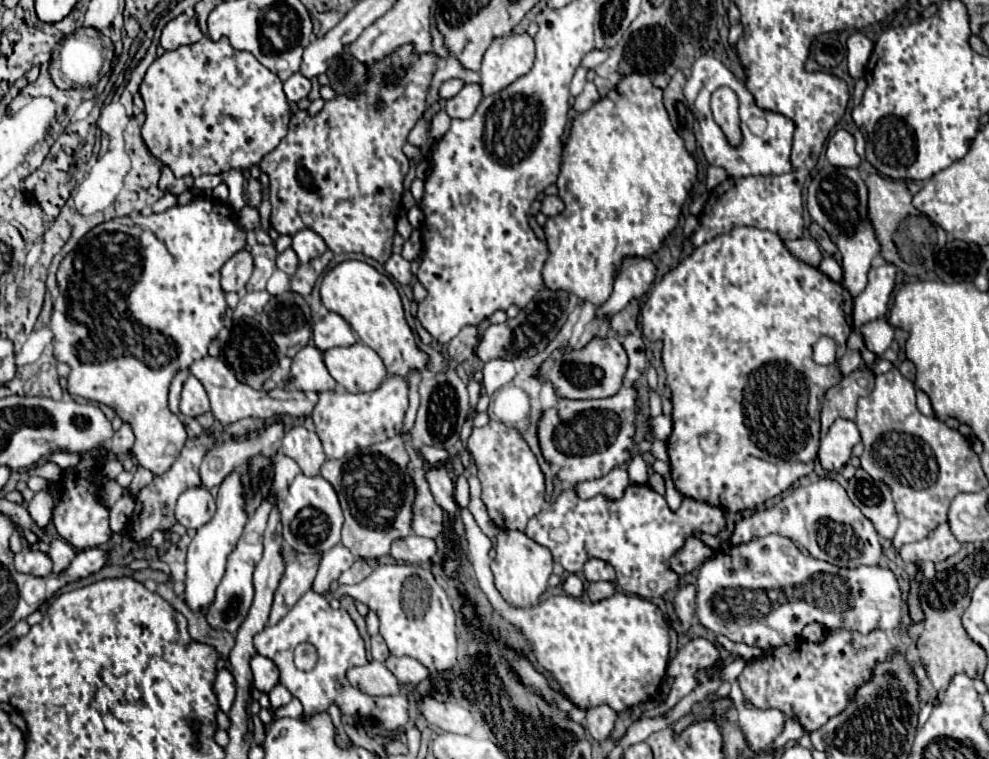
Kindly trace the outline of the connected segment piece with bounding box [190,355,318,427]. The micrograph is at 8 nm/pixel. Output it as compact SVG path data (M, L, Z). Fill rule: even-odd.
M210 355L192 363L190 373L194 377L198 377L198 381L204 385L204 389L210 397L212 413L220 421L222 427L228 427L244 417L260 417L260 415L280 415L280 417L294 417L294 419L308 417L318 403L318 393L314 393L314 391L308 391L308 393L296 391L296 389L292 389L292 391L290 389L256 391L256 389L248 387L246 383L240 383L234 377L234 373L218 357L210 357Z

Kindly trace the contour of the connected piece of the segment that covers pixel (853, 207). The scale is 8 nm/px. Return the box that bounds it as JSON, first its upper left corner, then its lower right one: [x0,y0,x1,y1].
[808,165,880,297]

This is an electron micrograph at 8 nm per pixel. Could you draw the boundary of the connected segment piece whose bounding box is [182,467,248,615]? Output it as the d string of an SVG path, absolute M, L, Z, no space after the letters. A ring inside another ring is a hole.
M242 467L240 471L230 473L224 483L220 485L218 497L216 497L216 515L198 529L196 537L192 539L190 547L188 547L188 561L186 561L186 589L182 599L186 601L186 605L190 607L190 611L200 613L204 609L208 609L212 605L212 599L216 595L216 587L220 585L220 579L224 577L226 571L226 563L228 563L228 555L232 553L232 547L236 547L244 523L248 521L248 515L244 513L244 497L242 497L242 485L240 485L240 473L246 471L246 467Z

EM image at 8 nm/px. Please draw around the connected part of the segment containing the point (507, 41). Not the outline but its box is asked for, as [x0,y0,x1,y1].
[480,33,534,95]

